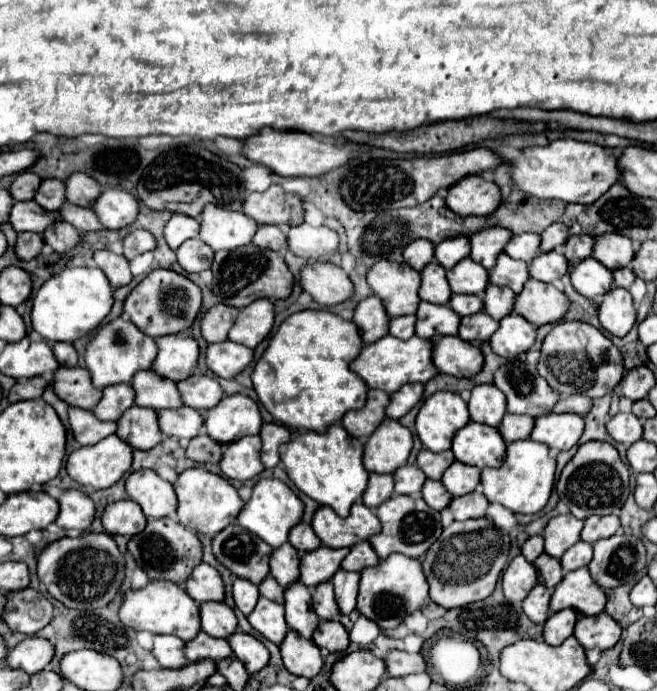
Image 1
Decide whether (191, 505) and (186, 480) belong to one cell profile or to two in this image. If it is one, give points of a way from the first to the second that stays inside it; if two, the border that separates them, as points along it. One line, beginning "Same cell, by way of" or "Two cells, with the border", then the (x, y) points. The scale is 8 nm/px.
Same cell, by way of (190, 493)

